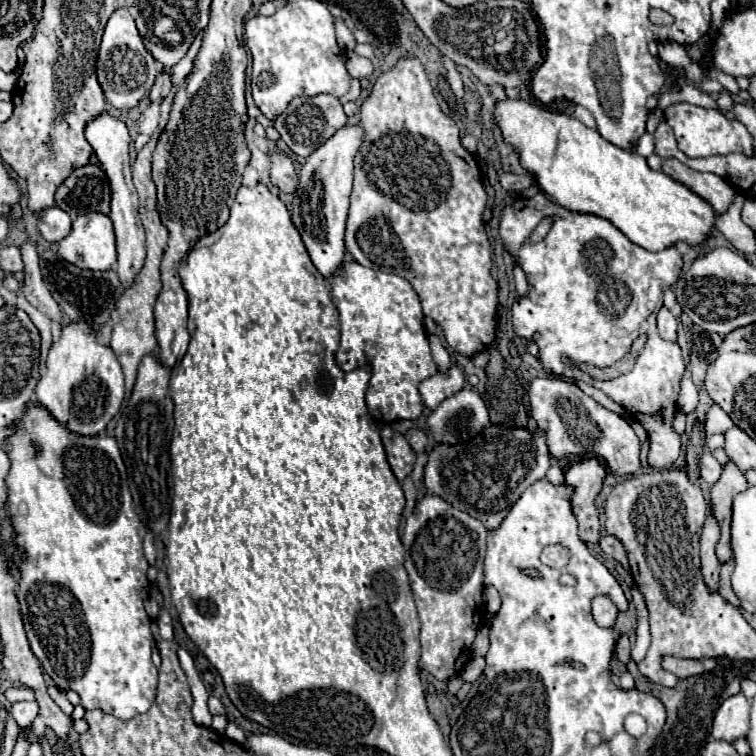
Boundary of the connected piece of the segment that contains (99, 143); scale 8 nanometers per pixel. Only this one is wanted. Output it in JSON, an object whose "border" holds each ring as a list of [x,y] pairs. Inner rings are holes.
{"border":[[[103,113],[99,117],[95,117],[87,127],[85,127],[85,137],[89,141],[89,145],[93,147],[99,165],[105,169],[109,181],[111,181],[111,191],[113,191],[113,199],[111,199],[111,221],[115,225],[115,235],[117,235],[117,253],[119,253],[119,265],[117,265],[117,273],[119,273],[119,281],[123,289],[133,287],[135,277],[139,275],[139,271],[143,269],[143,261],[145,261],[145,231],[139,219],[139,201],[137,201],[137,191],[133,187],[131,181],[131,159],[129,159],[129,131],[125,127],[123,121],[111,117],[109,113]]]}

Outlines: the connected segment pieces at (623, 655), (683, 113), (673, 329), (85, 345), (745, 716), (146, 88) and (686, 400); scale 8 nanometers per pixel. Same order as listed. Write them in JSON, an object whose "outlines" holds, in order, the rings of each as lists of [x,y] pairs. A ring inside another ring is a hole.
{"outlines":[[[[621,635],[619,637],[619,641],[617,641],[617,657],[619,657],[619,661],[623,661],[623,663],[629,663],[629,651],[631,651],[631,647],[629,647],[629,637],[627,635]]],[[[687,102],[675,103],[665,109],[665,119],[671,125],[679,149],[687,157],[711,157],[711,155],[729,155],[729,153],[753,153],[753,137],[745,125],[739,125],[737,119],[729,119],[721,111],[703,109]]],[[[661,309],[657,315],[657,327],[659,327],[659,335],[665,341],[677,341],[677,319],[673,317],[673,313],[669,309]]],[[[67,323],[59,339],[53,343],[47,357],[47,373],[35,389],[35,401],[47,409],[51,417],[63,423],[71,433],[99,435],[117,415],[123,401],[123,371],[113,351],[97,343],[95,333],[87,323]]],[[[743,693],[727,697],[727,701],[723,701],[723,705],[715,713],[711,735],[715,739],[735,741],[739,737],[745,737],[747,731],[749,731],[749,701],[745,699]]],[[[117,9],[109,17],[109,23],[105,25],[105,33],[97,57],[97,77],[107,101],[121,111],[129,111],[137,107],[137,103],[145,95],[149,95],[155,83],[157,63],[151,57],[151,53],[145,49],[143,39],[135,27],[135,21],[127,9]]],[[[685,373],[681,383],[679,383],[679,399],[677,399],[677,405],[683,413],[691,413],[695,407],[697,407],[697,401],[699,401],[699,395],[697,395],[697,389],[691,381],[691,377]]]]}

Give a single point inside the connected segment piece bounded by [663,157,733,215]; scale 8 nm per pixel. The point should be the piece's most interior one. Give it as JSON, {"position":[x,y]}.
{"position":[715,190]}

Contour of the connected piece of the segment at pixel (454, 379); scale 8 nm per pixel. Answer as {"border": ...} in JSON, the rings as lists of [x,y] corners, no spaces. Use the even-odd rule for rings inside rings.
{"border":[[[451,367],[447,373],[437,373],[429,379],[425,379],[419,385],[419,393],[429,409],[437,409],[437,405],[441,401],[455,395],[459,389],[463,389],[463,385],[465,385],[465,377],[463,377],[461,369]]]}

